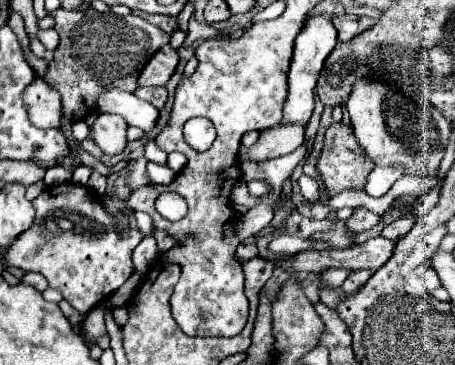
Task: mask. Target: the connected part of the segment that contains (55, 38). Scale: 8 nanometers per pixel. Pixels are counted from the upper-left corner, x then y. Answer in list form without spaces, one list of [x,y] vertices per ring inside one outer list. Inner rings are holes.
[[[40,30],[40,42],[46,46],[46,50],[56,50],[58,42],[60,42],[60,36],[56,30]]]

